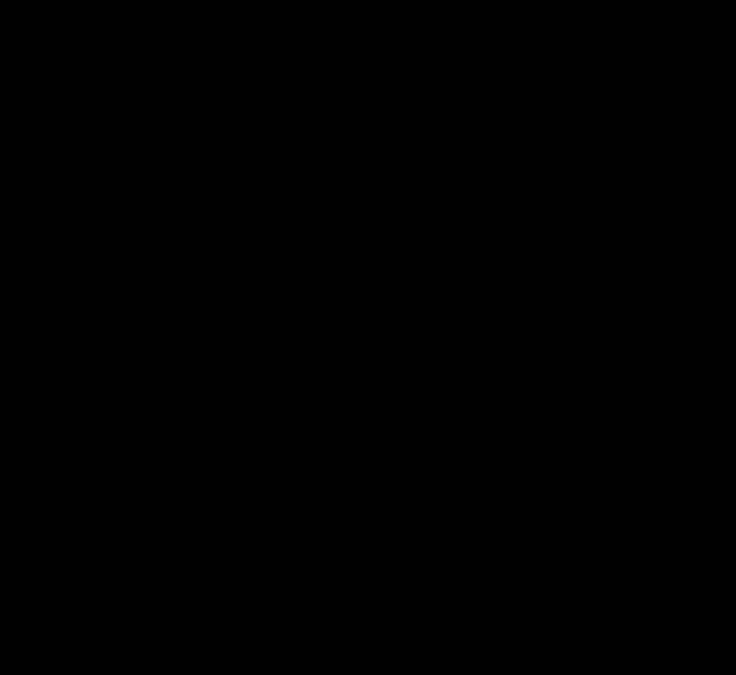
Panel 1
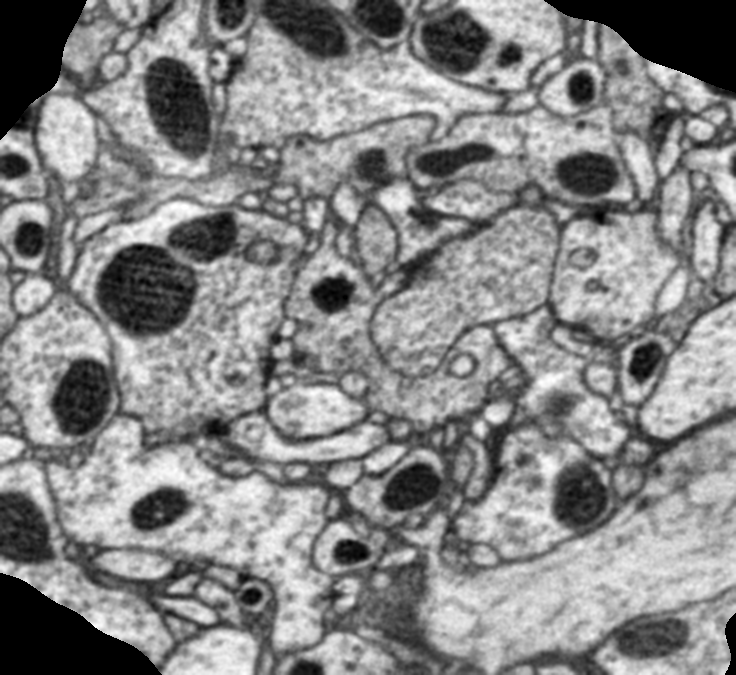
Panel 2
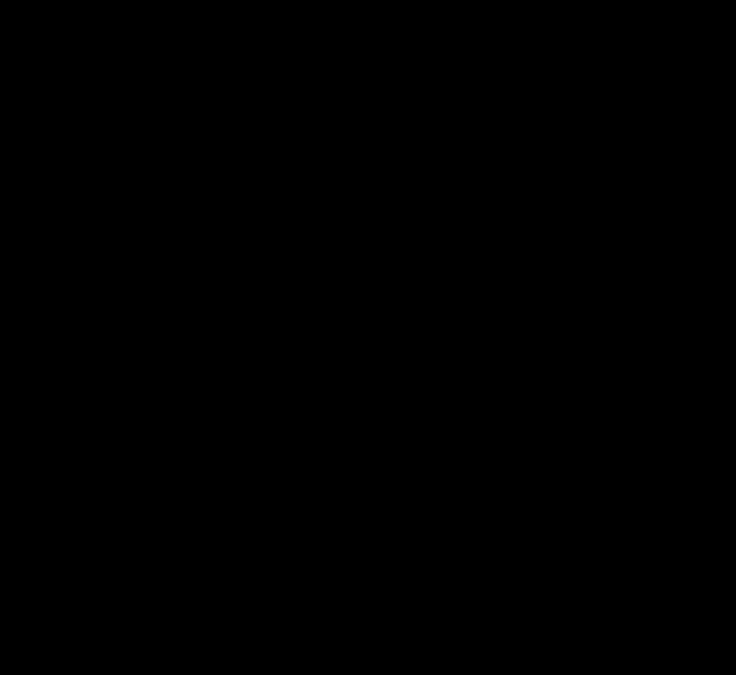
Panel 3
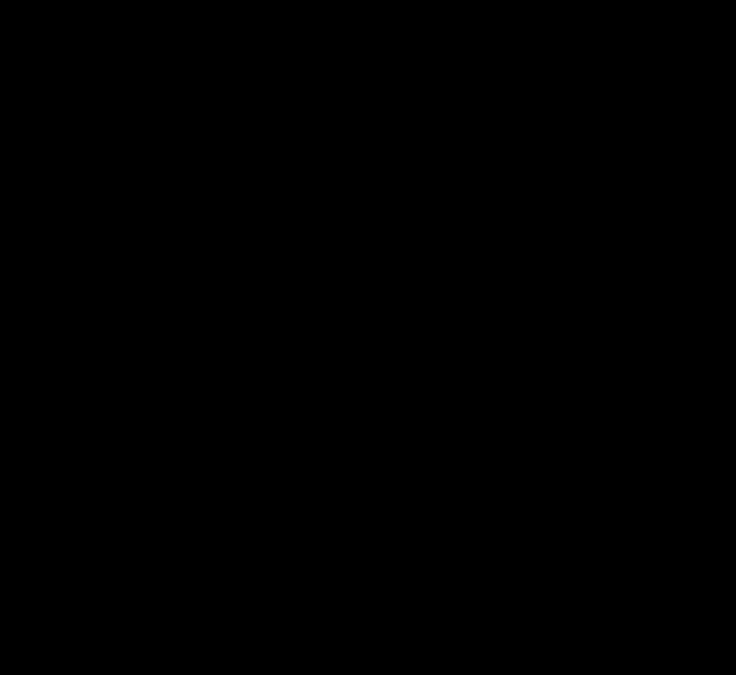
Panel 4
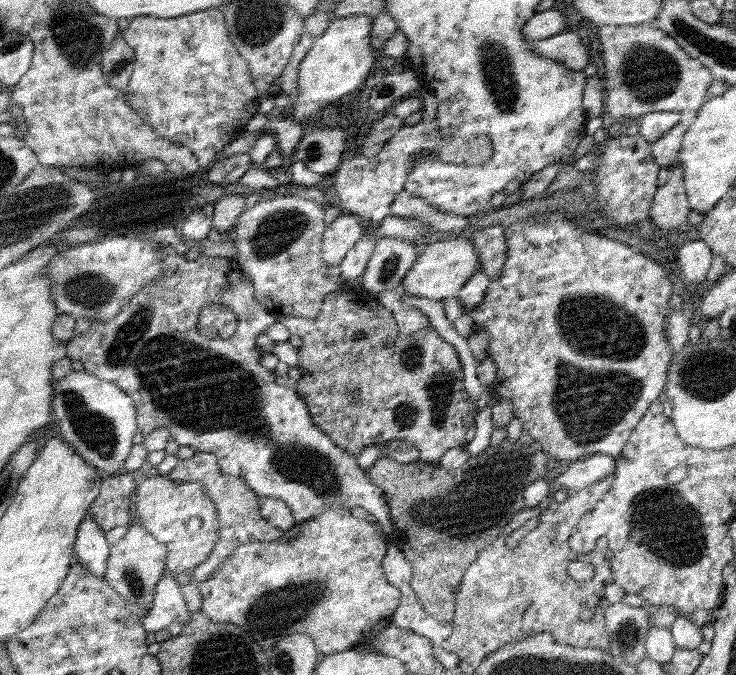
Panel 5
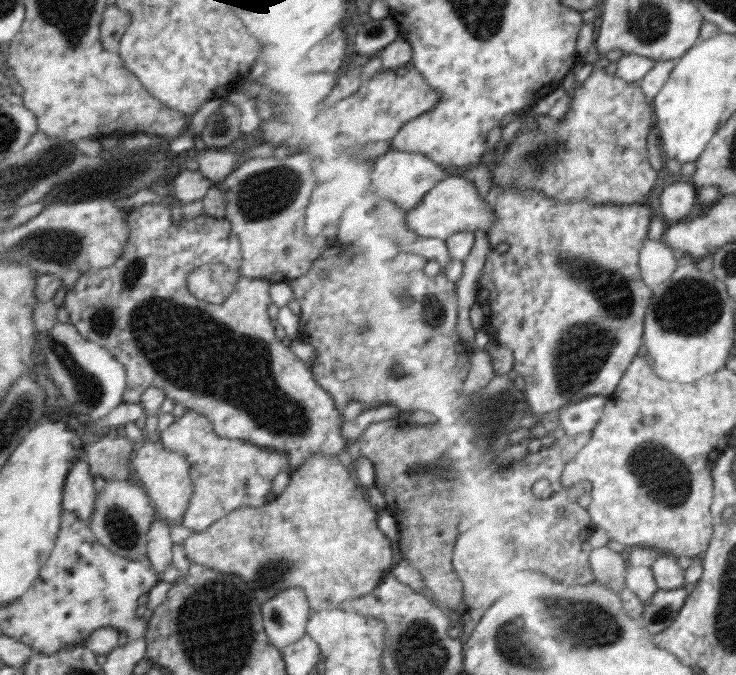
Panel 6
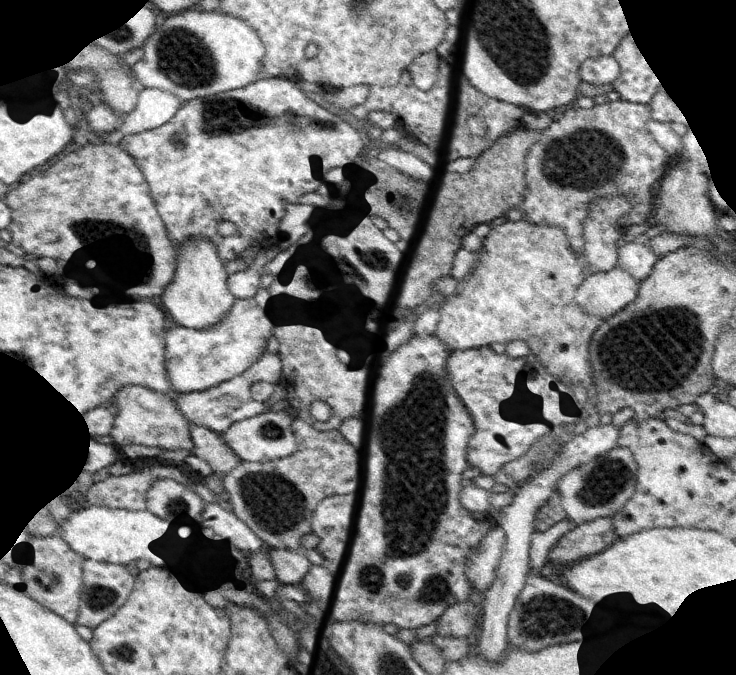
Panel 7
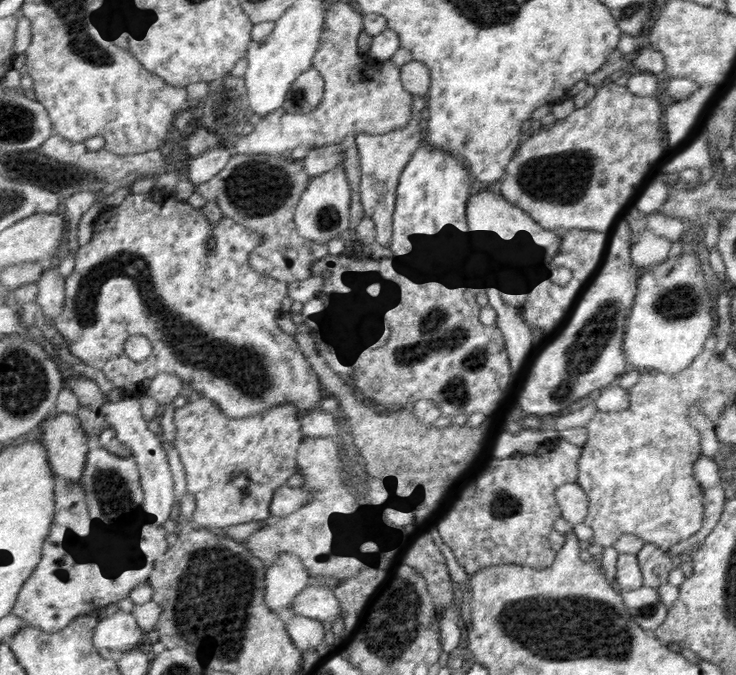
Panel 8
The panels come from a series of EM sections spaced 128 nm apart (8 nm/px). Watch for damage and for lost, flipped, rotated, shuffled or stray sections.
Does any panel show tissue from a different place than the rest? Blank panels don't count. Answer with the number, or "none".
none

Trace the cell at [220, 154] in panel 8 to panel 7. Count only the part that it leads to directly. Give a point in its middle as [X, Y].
[290, 566]

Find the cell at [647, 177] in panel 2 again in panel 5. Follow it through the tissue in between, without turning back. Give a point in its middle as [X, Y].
[168, 606]

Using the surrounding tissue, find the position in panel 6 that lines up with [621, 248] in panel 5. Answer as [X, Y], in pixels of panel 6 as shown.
[605, 193]

